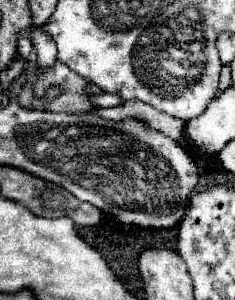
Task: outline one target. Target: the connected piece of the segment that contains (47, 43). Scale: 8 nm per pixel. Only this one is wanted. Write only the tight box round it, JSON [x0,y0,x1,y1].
[31,27,57,73]

